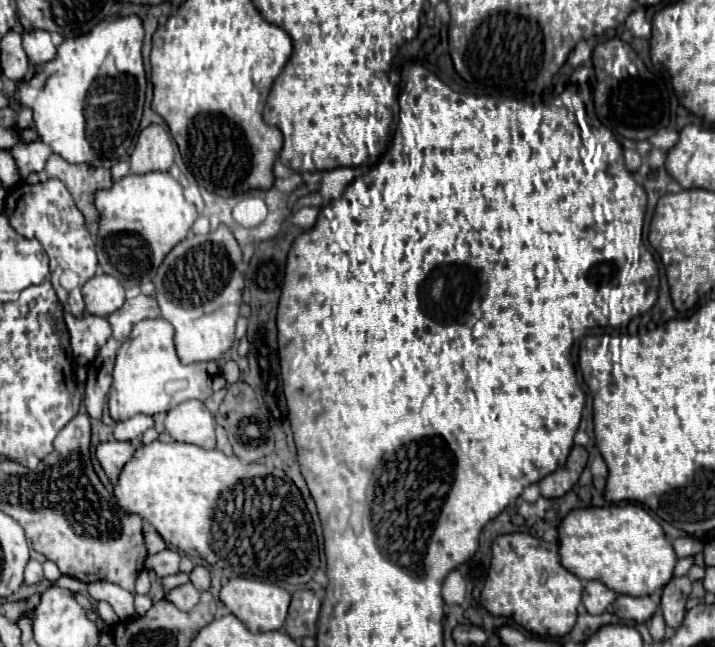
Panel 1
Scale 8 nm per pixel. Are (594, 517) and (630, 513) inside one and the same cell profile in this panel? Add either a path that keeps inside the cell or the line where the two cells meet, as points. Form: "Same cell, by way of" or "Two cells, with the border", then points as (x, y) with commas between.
Same cell, by way of (595, 518)

